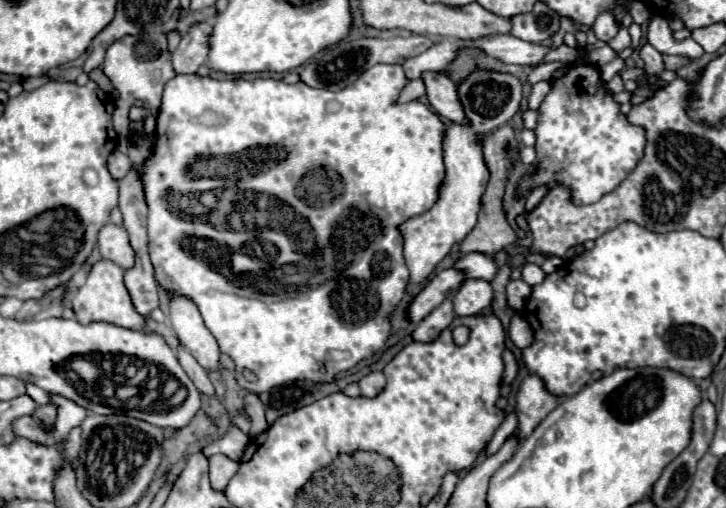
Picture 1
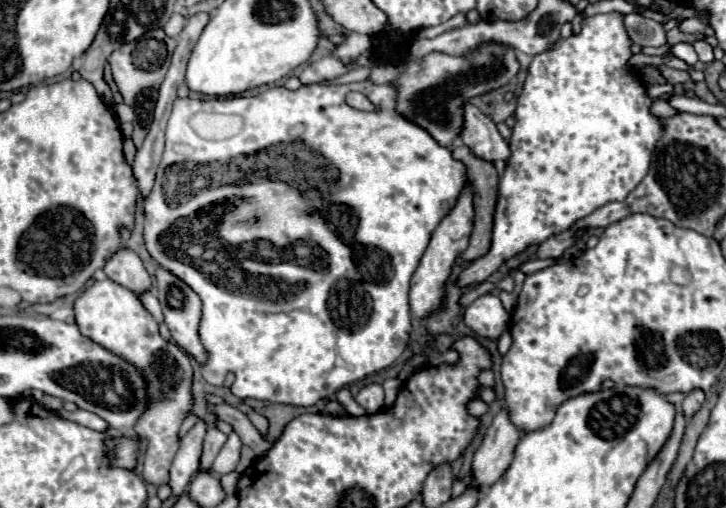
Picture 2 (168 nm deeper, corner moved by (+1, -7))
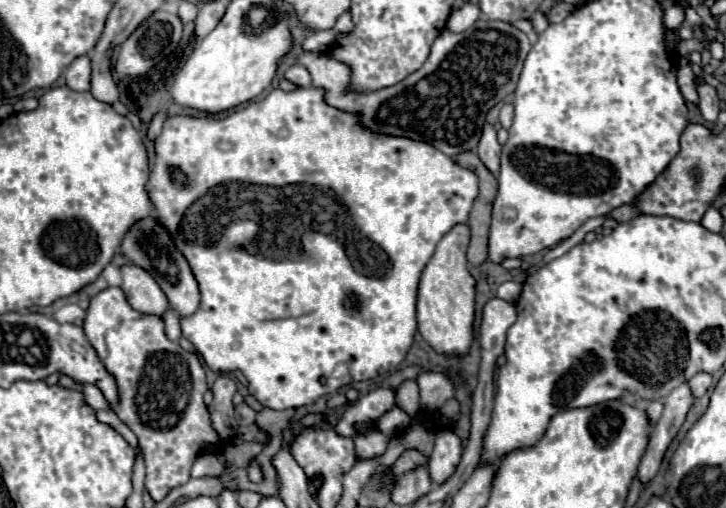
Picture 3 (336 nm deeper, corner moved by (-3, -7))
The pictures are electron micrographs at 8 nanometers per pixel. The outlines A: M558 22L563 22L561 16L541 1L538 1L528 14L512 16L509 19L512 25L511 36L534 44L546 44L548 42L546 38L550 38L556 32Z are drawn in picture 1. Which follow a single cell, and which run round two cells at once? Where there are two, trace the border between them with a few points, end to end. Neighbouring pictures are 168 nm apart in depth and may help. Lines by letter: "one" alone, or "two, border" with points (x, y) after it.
A: one

